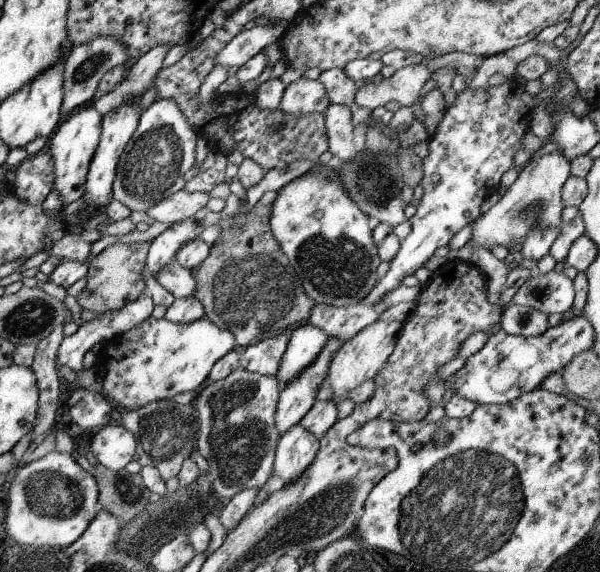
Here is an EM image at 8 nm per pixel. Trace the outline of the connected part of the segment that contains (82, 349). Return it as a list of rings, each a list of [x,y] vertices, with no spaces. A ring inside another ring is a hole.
[[[145,290],[135,301],[128,303],[125,307],[119,308],[117,311],[107,312],[106,314],[96,316],[95,319],[83,323],[78,327],[78,330],[74,335],[63,337],[55,354],[56,369],[62,365],[70,370],[82,370],[83,356],[94,344],[99,341],[108,343],[116,336],[137,327],[142,321],[145,321],[150,316],[152,309],[153,305],[151,299]]]

